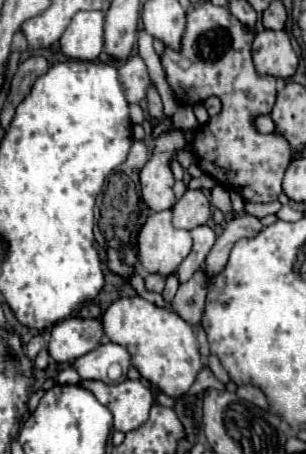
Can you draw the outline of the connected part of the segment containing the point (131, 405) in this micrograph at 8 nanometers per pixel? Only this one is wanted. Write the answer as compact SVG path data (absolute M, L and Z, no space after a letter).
M125 379L123 383L107 385L101 381L81 381L83 387L91 389L95 397L113 413L113 427L117 431L133 431L147 421L149 409L155 397L149 387L141 381Z

